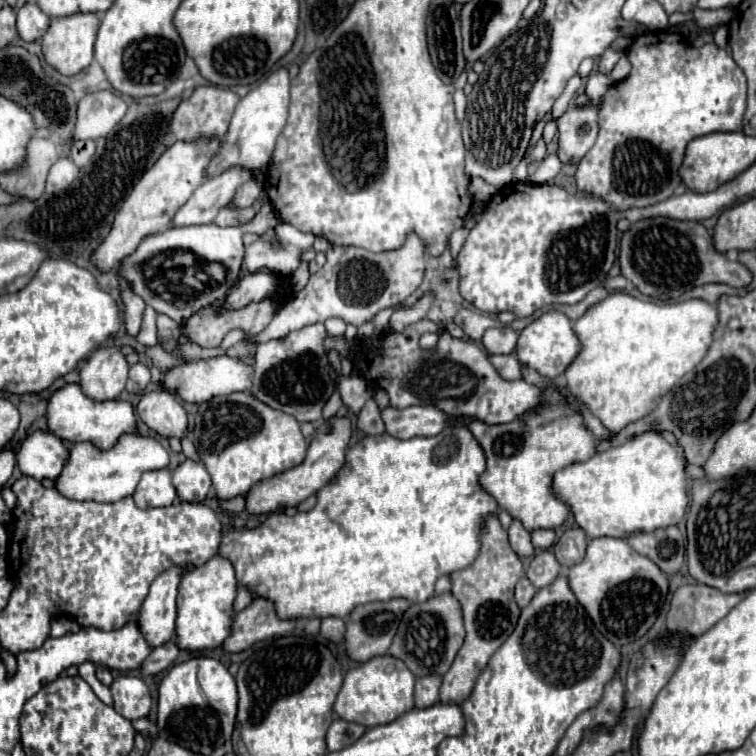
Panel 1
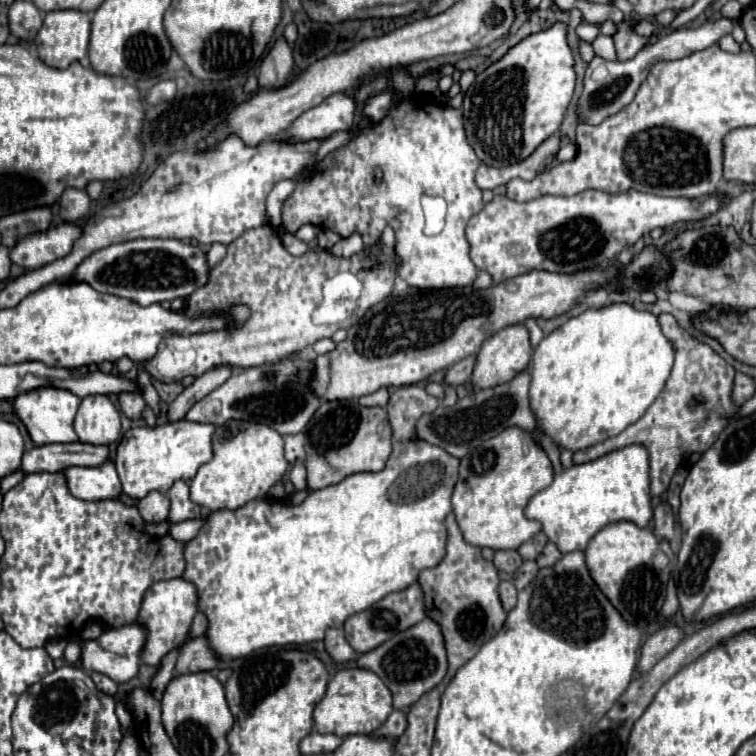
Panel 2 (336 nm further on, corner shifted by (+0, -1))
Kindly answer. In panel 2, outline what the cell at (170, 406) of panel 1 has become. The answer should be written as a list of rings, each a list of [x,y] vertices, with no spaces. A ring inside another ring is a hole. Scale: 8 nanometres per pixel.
[[[124,392],[124,394],[120,394],[120,408],[130,420],[140,420],[142,412],[146,408],[146,402],[144,402],[142,394],[138,394],[138,392]]]

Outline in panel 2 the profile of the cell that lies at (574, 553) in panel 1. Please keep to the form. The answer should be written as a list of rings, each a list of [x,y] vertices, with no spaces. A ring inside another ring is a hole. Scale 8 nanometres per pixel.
[[[548,542],[546,544],[546,548],[544,548],[544,552],[538,556],[538,566],[540,568],[546,568],[546,566],[552,566],[552,564],[556,564],[556,560],[560,560],[560,556],[562,556],[562,552],[558,550],[558,546],[556,544],[552,544],[552,542]]]

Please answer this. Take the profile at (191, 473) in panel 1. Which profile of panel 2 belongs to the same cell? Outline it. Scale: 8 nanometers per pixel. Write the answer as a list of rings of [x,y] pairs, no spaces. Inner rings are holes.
[[[184,480],[174,482],[174,486],[168,492],[168,498],[170,498],[170,516],[168,516],[168,520],[172,524],[194,520],[202,512],[202,508],[196,502],[190,500],[188,482],[184,482]]]

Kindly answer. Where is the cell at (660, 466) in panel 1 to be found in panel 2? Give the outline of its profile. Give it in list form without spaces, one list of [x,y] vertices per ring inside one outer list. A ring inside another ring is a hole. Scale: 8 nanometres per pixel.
[[[632,444],[628,448],[620,448],[602,456],[600,460],[592,460],[588,464],[574,464],[568,470],[562,470],[554,476],[554,482],[540,490],[526,506],[526,516],[538,520],[542,524],[544,534],[554,542],[562,554],[584,550],[588,540],[606,524],[628,520],[640,528],[650,526],[652,522],[652,496],[650,496],[650,454],[642,444]]]

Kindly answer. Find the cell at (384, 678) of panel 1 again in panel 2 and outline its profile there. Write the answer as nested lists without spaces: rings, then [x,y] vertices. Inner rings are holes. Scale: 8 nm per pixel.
[[[344,668],[330,680],[326,696],[316,706],[314,726],[318,732],[336,734],[342,738],[350,734],[372,734],[386,722],[392,710],[392,692],[380,676],[364,668]]]

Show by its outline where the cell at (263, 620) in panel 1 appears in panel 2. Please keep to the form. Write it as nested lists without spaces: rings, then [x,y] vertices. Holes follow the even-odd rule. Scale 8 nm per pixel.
[[[206,636],[192,638],[190,642],[180,648],[180,656],[176,662],[176,672],[200,672],[200,670],[212,670],[218,664],[216,652],[210,648],[210,642]]]

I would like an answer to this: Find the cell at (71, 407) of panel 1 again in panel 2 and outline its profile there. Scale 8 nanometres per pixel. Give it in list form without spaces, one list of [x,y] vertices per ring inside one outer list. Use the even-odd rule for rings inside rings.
[[[40,388],[36,392],[26,392],[14,400],[14,410],[18,418],[28,428],[28,434],[36,446],[54,444],[54,442],[76,442],[78,434],[74,432],[74,416],[78,410],[78,396],[58,388]]]

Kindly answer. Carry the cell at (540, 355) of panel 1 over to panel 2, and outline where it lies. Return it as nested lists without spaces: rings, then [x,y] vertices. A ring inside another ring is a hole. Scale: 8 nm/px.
[[[514,324],[514,326],[500,330],[496,336],[488,338],[482,344],[482,348],[478,352],[474,374],[472,374],[472,382],[480,388],[492,388],[496,384],[504,384],[504,382],[512,380],[514,376],[518,376],[520,372],[524,372],[530,366],[532,350],[534,348],[530,344],[530,332],[524,324]]]

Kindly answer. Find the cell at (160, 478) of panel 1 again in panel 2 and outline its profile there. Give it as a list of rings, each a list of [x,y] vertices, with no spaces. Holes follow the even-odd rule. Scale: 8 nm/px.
[[[150,492],[138,502],[138,510],[146,522],[162,522],[168,518],[170,500],[162,492]]]

